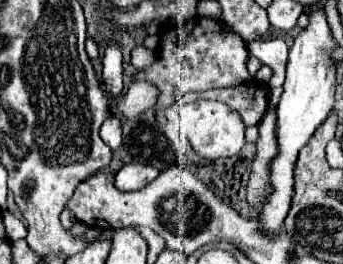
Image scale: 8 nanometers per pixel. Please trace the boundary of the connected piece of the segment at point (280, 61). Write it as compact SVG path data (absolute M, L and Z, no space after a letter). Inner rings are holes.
M258 39L248 43L248 50L262 64L270 66L274 70L274 76L270 80L270 86L282 86L284 84L284 72L286 72L286 60L288 60L288 46L284 40Z

